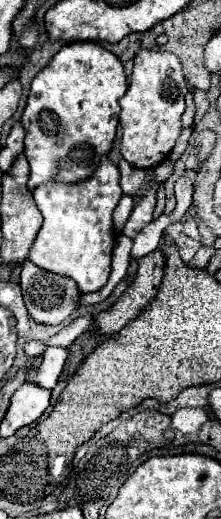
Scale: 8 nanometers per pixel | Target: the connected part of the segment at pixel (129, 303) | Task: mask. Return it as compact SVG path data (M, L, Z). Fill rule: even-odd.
M152 251L138 261L138 273L124 295L98 317L94 317L92 331L106 337L120 331L130 319L138 317L150 301L156 297L160 281L164 275L164 255L162 251Z

